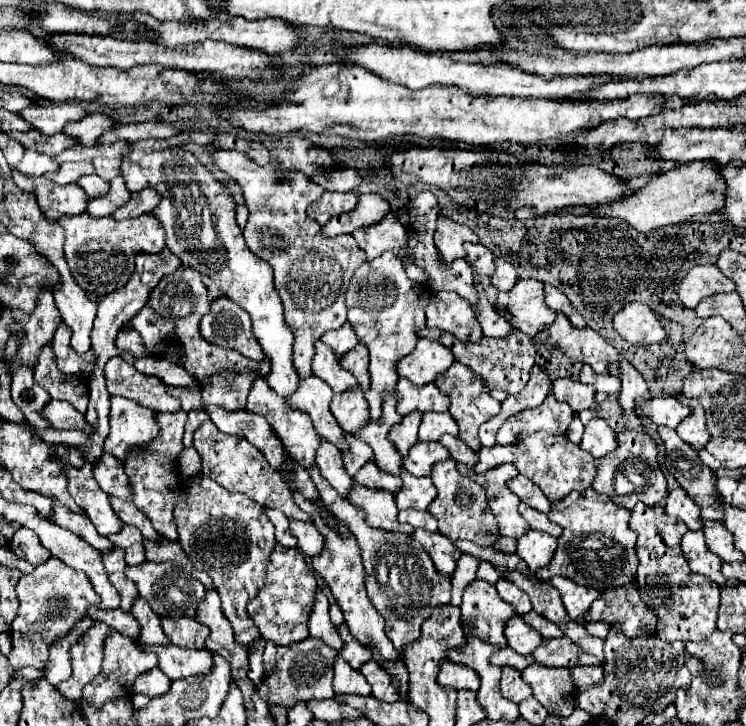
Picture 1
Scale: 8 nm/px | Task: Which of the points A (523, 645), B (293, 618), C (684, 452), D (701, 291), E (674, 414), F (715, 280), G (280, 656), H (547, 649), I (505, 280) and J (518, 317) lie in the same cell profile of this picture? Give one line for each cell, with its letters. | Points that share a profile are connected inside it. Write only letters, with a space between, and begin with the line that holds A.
A
B
C
D F
E
G
H
I
J

